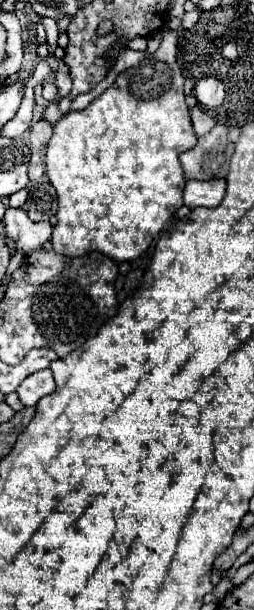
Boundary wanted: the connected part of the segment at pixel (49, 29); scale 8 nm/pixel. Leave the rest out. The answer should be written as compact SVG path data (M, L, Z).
M39 16L39 19L42 21L45 28L46 42L49 45L48 52L54 53L56 47L58 46L57 40L60 34L56 21L50 17L45 16Z

